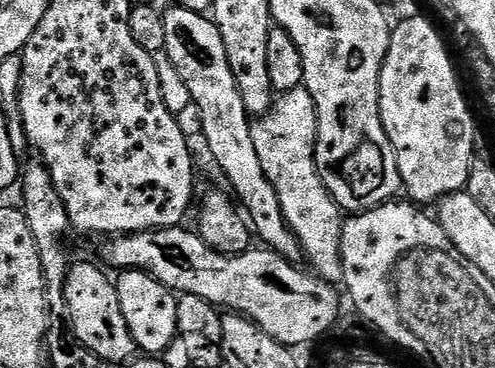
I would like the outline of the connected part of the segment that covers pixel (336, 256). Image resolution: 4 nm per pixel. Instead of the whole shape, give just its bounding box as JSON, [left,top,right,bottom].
[252,87,344,282]

